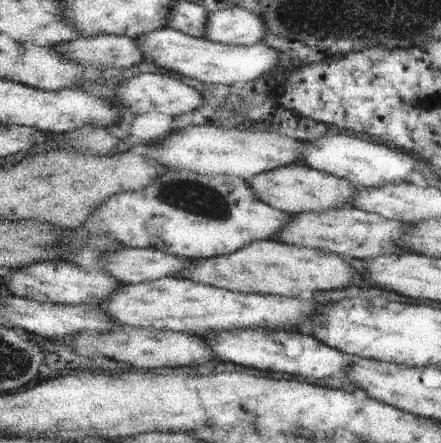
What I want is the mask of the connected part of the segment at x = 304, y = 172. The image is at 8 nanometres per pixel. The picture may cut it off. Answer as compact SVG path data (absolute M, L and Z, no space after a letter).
M300 163L287 164L286 166L255 174L248 181L248 184L258 200L289 215L306 211L332 210L342 205L353 204L351 200L355 197L358 190L347 180Z

